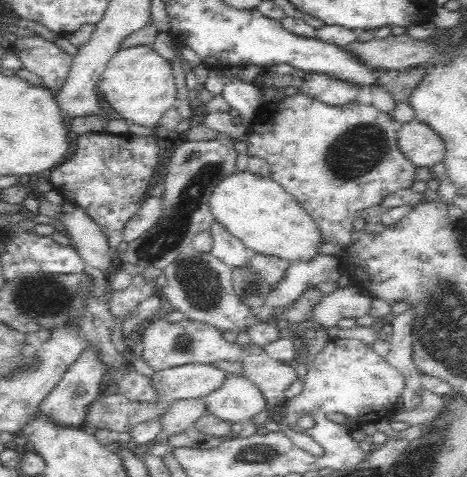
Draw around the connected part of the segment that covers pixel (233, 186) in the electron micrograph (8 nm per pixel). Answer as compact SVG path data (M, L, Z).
M234 170L232 174L217 181L210 194L209 208L216 223L254 252L277 256L293 263L310 260L317 255L316 248L323 243L314 219L269 176Z

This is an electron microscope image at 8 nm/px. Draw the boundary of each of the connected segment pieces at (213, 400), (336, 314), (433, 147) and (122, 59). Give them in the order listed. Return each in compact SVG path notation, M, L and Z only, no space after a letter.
M230 375L218 391L208 394L206 400L206 412L214 414L220 421L236 424L246 420L251 421L254 416L261 412L271 412L262 391L254 383L242 375Z
M356 286L338 288L322 296L322 300L313 308L312 316L318 324L328 329L336 326L342 318L357 319L366 316L370 302L372 296Z
M414 119L398 125L397 143L403 155L416 168L431 168L442 162L445 148L440 135Z
M138 45L135 47L119 49L108 62L104 73L97 82L97 92L99 96L104 96L104 100L110 104L110 108L116 111L121 120L126 121L129 125L144 126L144 128L154 128L164 116L164 113L175 106L176 85L174 85L174 77L172 77L172 66L158 56L153 48L148 45Z

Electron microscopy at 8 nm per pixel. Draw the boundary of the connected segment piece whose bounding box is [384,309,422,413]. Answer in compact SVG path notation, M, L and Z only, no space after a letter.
M408 309L397 317L389 317L392 334L388 340L389 350L384 358L405 380L405 388L401 397L404 399L405 411L414 412L422 405L421 384L418 367L413 363L412 318L414 313Z

